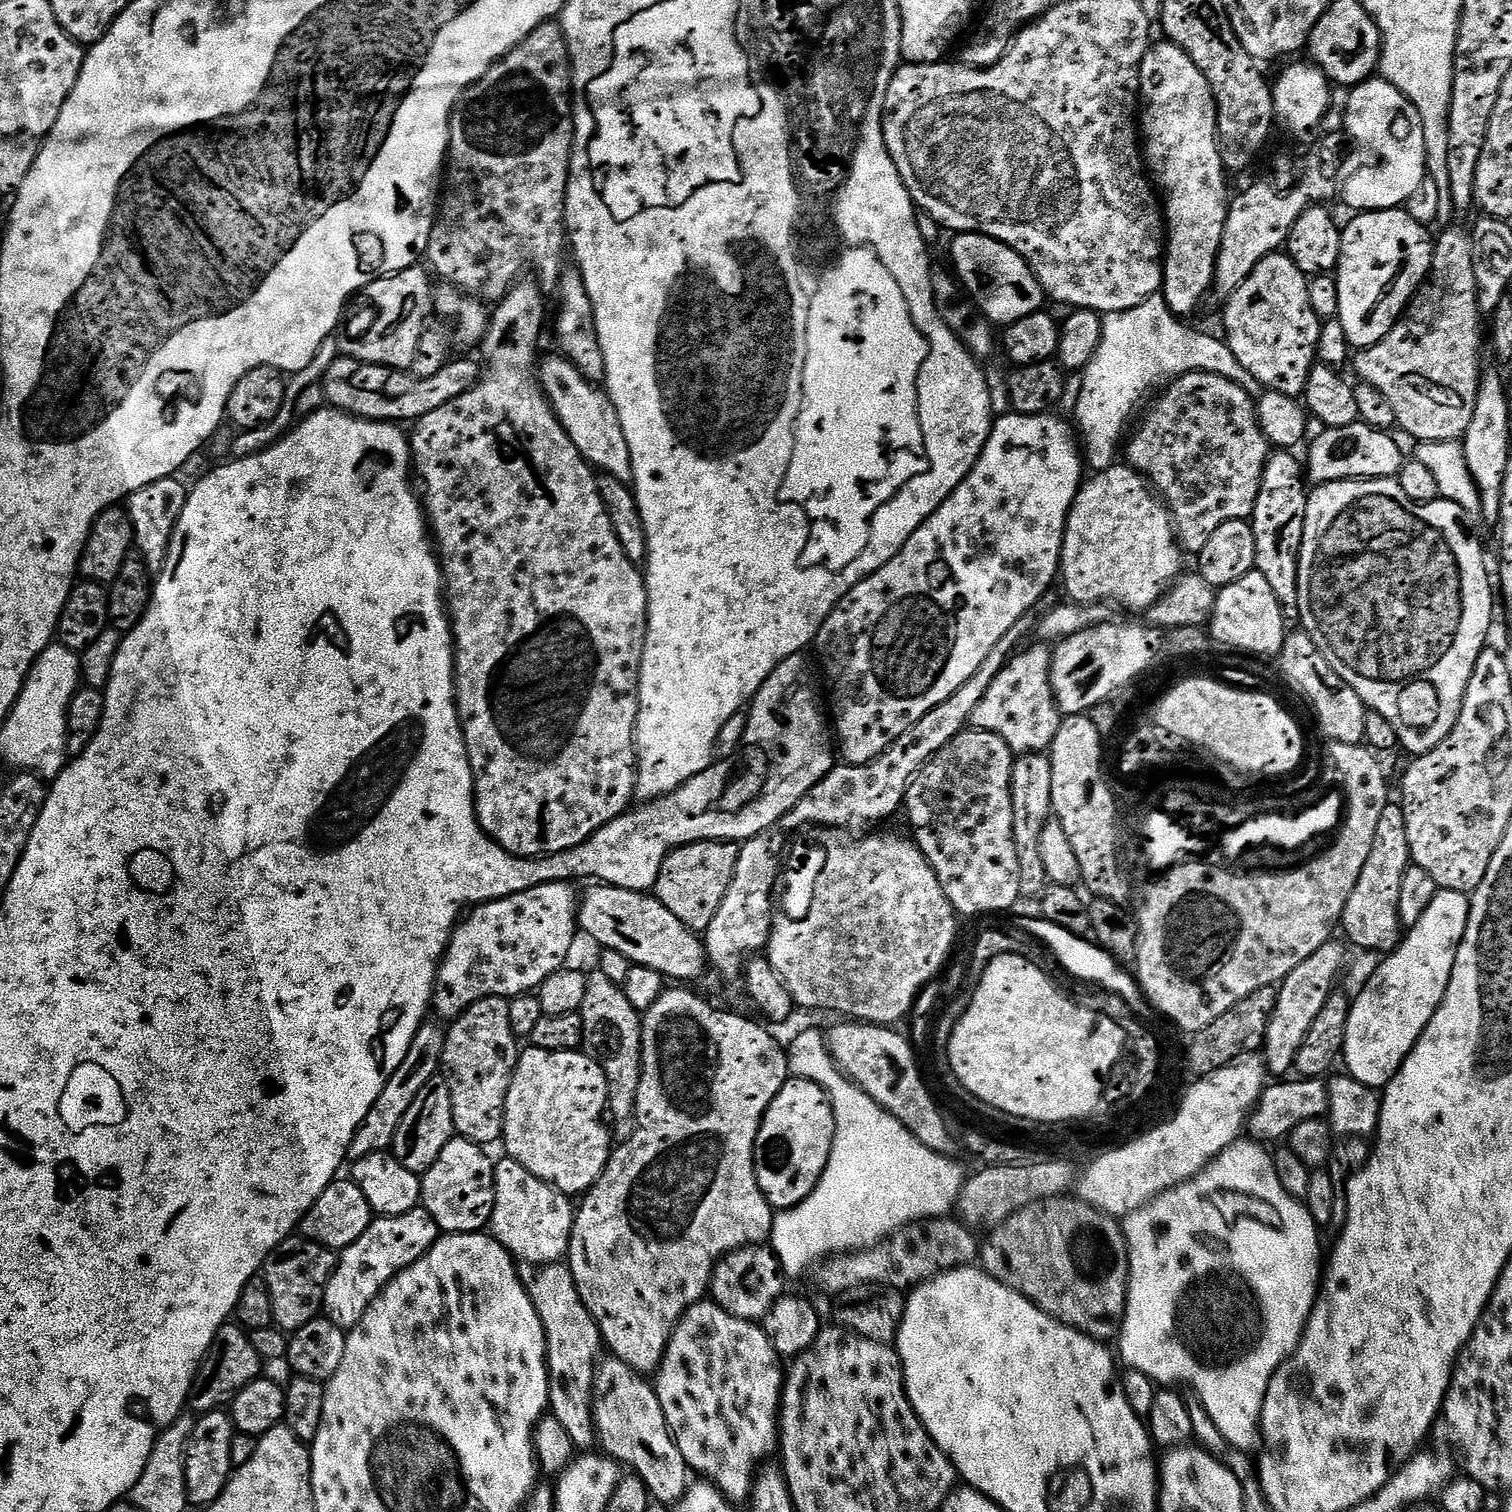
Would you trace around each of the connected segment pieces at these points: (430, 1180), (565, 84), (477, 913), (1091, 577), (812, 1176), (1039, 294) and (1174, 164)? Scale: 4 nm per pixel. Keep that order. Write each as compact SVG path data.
M453 1138L438 1154L438 1162L423 1173L422 1207L431 1214L441 1233L479 1232L489 1227L496 1205L496 1166L483 1147L473 1140Z
M559 23L540 24L530 33L517 48L512 48L501 60L490 66L488 73L477 84L473 84L464 93L455 112L452 113L452 125L448 135L448 154L446 171L442 176L442 199L438 204L436 223L432 225L430 242L426 260L432 263L431 271L441 276L445 285L458 288L468 295L476 297L481 302L499 302L503 300L512 285L521 279L523 268L532 267L535 279L541 289L555 289L560 282L560 273L566 267L564 261L564 244L566 248L566 229L564 227L564 199L568 193L568 166L570 152L564 148L544 148L544 139L552 132L552 127L560 128L564 124L564 115L570 112L570 97L572 95L572 62L568 59L568 43L564 37L564 29Z
M571 883L543 884L530 890L515 892L501 900L491 900L485 904L475 905L472 912L463 917L452 930L448 939L448 948L440 959L440 968L436 972L436 986L432 989L433 1013L441 1016L444 1022L451 1022L461 1016L474 1002L487 996L513 998L539 989L540 983L550 974L564 967L570 942L578 931L578 892Z
M1131 466L1120 467L1110 467L1104 472L1095 473L1091 477L1093 480L1083 481L1068 515L1059 575L1062 584L1064 580L1069 601L1096 606L1108 602L1104 600L1117 600L1128 608L1147 610L1160 601L1160 597L1181 575L1182 548L1167 507L1154 495L1148 481Z
M788 1079L780 1093L770 1100L764 1120L756 1135L754 1162L759 1195L766 1197L769 1204L776 1210L793 1208L801 1204L816 1189L816 1183L820 1180L820 1175L824 1173L835 1133L836 1123L832 1103L829 1102L824 1088L809 1080Z
M961 232L951 238L952 264L956 267L965 290L969 292L967 295L971 303L975 304L993 325L1013 324L1045 307L1046 293L1040 285L1040 279L1010 245L980 232Z
M1171 42L1163 43L1153 43L1142 58L1138 93L1142 107L1138 112L1138 124L1143 136L1142 156L1155 187L1162 193L1162 215L1166 221L1166 247L1162 253L1162 295L1174 315L1188 318L1184 316L1190 315L1199 306L1200 299L1207 292L1213 291L1216 255L1220 253L1222 234L1230 211L1230 194L1228 198L1228 184L1224 181L1226 169L1216 139L1216 103L1210 86L1202 70L1194 66L1192 59L1179 46Z

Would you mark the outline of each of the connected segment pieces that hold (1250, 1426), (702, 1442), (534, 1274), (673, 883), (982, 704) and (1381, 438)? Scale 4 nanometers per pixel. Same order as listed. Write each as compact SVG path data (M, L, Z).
M1241 1138L1231 1144L1222 1155L1216 1157L1208 1167L1204 1168L1193 1180L1187 1180L1176 1188L1150 1200L1136 1212L1123 1217L1122 1227L1128 1243L1128 1305L1124 1311L1124 1322L1118 1333L1120 1344L1119 1359L1128 1363L1127 1367L1133 1372L1146 1374L1157 1385L1180 1386L1185 1384L1196 1391L1200 1404L1206 1415L1212 1419L1214 1427L1220 1431L1220 1436L1228 1444L1248 1452L1252 1447L1261 1443L1260 1415L1272 1375L1280 1369L1280 1365L1296 1351L1300 1345L1300 1337L1304 1327L1312 1316L1312 1307L1322 1283L1322 1256L1320 1260L1321 1229L1308 1213L1307 1207L1301 1201L1289 1196L1288 1192L1278 1182L1276 1161L1273 1153L1267 1152L1263 1143L1255 1139Z
M715 1302L692 1305L672 1332L664 1361L654 1376L656 1397L676 1440L682 1458L697 1477L711 1482L727 1500L747 1501L754 1491L754 1481L764 1460L778 1448L778 1413L782 1403L785 1369L768 1336L759 1323L743 1320L722 1310Z
M524 1262L519 1265L518 1271L525 1290L530 1294L530 1302L534 1302L534 1310L538 1310L538 1318L546 1334L550 1415L562 1422L562 1427L566 1434L570 1434L577 1449L595 1449L598 1441L594 1419L594 1389L596 1369L602 1356L600 1328L596 1325L596 1319L586 1310L567 1263L539 1265Z
M704 840L669 851L653 888L656 899L693 932L703 933L729 889L738 854L739 845L726 840Z
M1036 642L1033 648L1019 652L1017 651L1004 667L989 679L992 681L989 682L988 689L982 692L978 706L974 706L970 724L973 729L998 734L998 738L1006 741L1013 753L1044 754L1051 749L1062 719L1062 713L1056 707L1056 699L1052 697L1052 652L1044 642Z
M1359 422L1341 428L1324 428L1321 436L1309 443L1306 476L1313 485L1329 484L1335 480L1383 480L1399 477L1406 455L1396 445L1395 435L1379 432L1369 424Z

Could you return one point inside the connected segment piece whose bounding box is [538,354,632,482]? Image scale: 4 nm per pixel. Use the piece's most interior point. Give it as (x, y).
(585, 410)

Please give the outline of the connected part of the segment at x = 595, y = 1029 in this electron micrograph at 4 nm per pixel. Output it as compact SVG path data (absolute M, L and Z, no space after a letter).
M597 970L591 973L588 976L588 985L586 986L586 996L584 1001L582 1002L582 1006L580 1007L579 1013L580 1021L582 1022L582 1026L584 1027L584 1043L582 1045L583 1051L587 1053L587 1055L591 1056L593 1060L596 1060L602 1066L602 1070L606 1074L606 1082L608 1083L608 1107L607 1111L612 1112L612 1116L616 1119L616 1132L614 1128L614 1136L617 1141L623 1142L628 1139L629 1136L632 1135L634 1131L634 1117L636 1115L636 1095L638 1094L638 1082L640 1081L640 1029L642 1027L642 1016L641 1013L637 1012L634 1006L630 1006L630 1002L626 998L626 994L624 993L623 987L619 983L616 984L611 980L610 977L604 973L604 970Z

